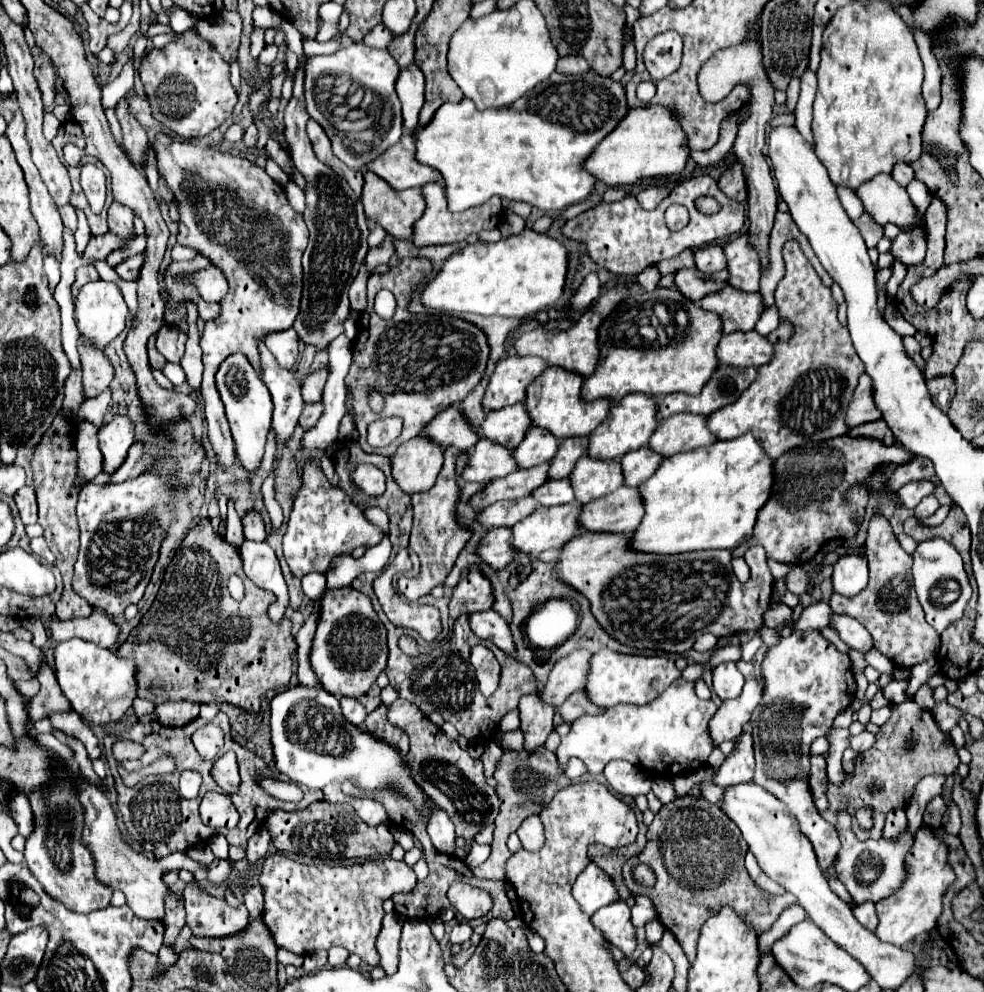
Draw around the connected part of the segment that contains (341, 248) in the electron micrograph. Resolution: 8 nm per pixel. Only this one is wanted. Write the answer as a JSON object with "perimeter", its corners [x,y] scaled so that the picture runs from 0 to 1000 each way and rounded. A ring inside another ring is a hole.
{"perimeter":[[[304,64],[300,74],[300,88],[298,98],[290,108],[290,136],[296,146],[296,158],[306,172],[306,176],[312,180],[312,211],[308,215],[312,231],[314,231],[314,247],[308,257],[308,301],[306,301],[306,314],[298,328],[306,344],[312,348],[318,346],[322,352],[330,352],[336,342],[349,336],[349,324],[355,318],[355,301],[353,291],[357,289],[359,281],[365,275],[367,265],[371,263],[371,257],[375,253],[373,239],[375,229],[373,221],[369,217],[367,201],[359,195],[355,184],[338,174],[330,164],[326,164],[316,148],[316,142],[310,134],[310,126],[314,122],[314,116],[310,112],[310,96],[308,96],[308,82],[310,82],[308,64]]]}

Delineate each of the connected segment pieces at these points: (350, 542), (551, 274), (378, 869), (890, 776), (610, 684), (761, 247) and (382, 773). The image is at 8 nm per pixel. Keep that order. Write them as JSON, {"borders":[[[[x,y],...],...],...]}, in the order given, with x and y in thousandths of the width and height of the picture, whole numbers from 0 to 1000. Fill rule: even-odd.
{"borders":[[[[312,467],[308,491],[300,503],[288,541],[288,557],[296,578],[300,582],[308,582],[318,576],[330,578],[338,561],[357,557],[363,551],[383,549],[387,543],[387,535],[371,523],[369,515],[361,511],[345,491],[336,491],[320,467]]],[[[534,231],[505,245],[481,245],[460,255],[448,273],[428,293],[428,305],[436,311],[458,316],[511,318],[532,322],[560,309],[570,297],[576,277],[576,251],[554,235]]],[[[286,860],[273,862],[263,882],[263,892],[269,902],[267,928],[286,957],[312,963],[318,959],[349,955],[381,975],[385,973],[381,949],[391,922],[387,910],[401,900],[418,898],[424,890],[422,878],[397,864],[357,873],[333,870],[309,871]]],[[[912,709],[908,711],[905,723],[895,731],[893,739],[889,741],[889,751],[875,759],[871,765],[871,771],[867,775],[867,781],[861,781],[859,787],[849,793],[849,791],[840,791],[840,805],[842,805],[842,816],[838,816],[834,820],[834,824],[838,828],[842,828],[847,834],[851,834],[851,820],[853,820],[853,801],[863,807],[863,820],[867,822],[867,840],[871,842],[873,848],[877,846],[893,846],[895,844],[895,836],[897,836],[897,828],[899,822],[905,816],[920,816],[926,807],[928,795],[932,791],[932,787],[936,787],[936,783],[942,783],[946,779],[960,779],[966,781],[968,777],[973,777],[975,773],[975,761],[973,761],[973,753],[968,751],[968,747],[960,745],[960,739],[954,735],[954,731],[950,729],[946,717],[936,715],[932,709]],[[928,741],[932,745],[932,755],[928,759],[920,759],[918,757],[918,749],[920,743]],[[877,811],[885,811],[889,814],[889,834],[887,838],[879,840],[873,838],[871,830],[869,830],[869,816],[877,814]]],[[[611,654],[611,658],[605,658],[599,666],[599,678],[597,678],[597,691],[595,699],[599,707],[607,713],[623,713],[627,709],[641,709],[641,711],[658,711],[660,707],[666,707],[686,684],[692,682],[692,676],[686,672],[684,664],[678,662],[651,662],[651,660],[631,660],[623,658],[619,654]]],[[[761,37],[759,41],[741,47],[741,49],[733,49],[729,53],[725,53],[725,57],[721,57],[721,61],[712,68],[710,76],[708,76],[708,84],[710,84],[710,94],[716,102],[728,104],[735,101],[749,86],[757,86],[761,88],[763,100],[761,100],[761,118],[759,122],[753,126],[751,134],[749,134],[749,142],[747,142],[747,156],[749,160],[755,164],[757,170],[757,180],[759,180],[759,191],[761,191],[761,201],[759,201],[759,209],[761,209],[761,247],[765,247],[765,251],[769,251],[771,255],[771,263],[773,263],[773,275],[777,275],[777,271],[782,269],[782,235],[786,229],[786,219],[790,213],[790,191],[786,184],[786,176],[784,176],[784,168],[779,166],[777,158],[775,158],[775,146],[777,146],[777,128],[784,120],[786,114],[786,86],[782,82],[779,70],[775,66],[775,53],[773,53],[773,39]]],[[[300,691],[275,705],[275,751],[282,777],[316,795],[328,795],[332,787],[357,785],[373,799],[379,793],[399,791],[422,807],[424,814],[436,807],[418,785],[416,773],[410,769],[405,757],[357,731],[349,723],[345,707],[326,693]],[[351,779],[357,781],[351,783]]]]}

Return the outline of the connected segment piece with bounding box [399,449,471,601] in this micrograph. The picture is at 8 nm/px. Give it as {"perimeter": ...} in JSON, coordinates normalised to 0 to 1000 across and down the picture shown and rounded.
{"perimeter":[[[454,453],[452,455],[452,467],[450,467],[450,473],[444,481],[444,487],[432,497],[418,499],[418,505],[420,505],[420,533],[418,533],[420,549],[416,547],[416,551],[420,551],[420,555],[428,561],[428,576],[422,584],[405,584],[405,598],[412,600],[416,606],[424,606],[426,602],[432,602],[440,592],[444,592],[452,586],[452,582],[456,580],[466,555],[473,551],[473,547],[479,541],[479,535],[468,531],[464,521],[462,521],[462,511],[464,511],[464,503],[466,503],[466,491],[462,487],[462,463],[464,463],[464,453]]]}

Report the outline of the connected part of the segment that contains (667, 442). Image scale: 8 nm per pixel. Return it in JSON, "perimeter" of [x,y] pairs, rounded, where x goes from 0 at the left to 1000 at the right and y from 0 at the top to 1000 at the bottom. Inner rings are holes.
{"perimeter":[[[704,416],[678,420],[676,424],[670,424],[658,451],[674,461],[682,461],[692,455],[704,455],[710,451],[721,451],[729,443],[725,443],[725,436],[721,436],[716,422],[718,420],[708,420]]]}

